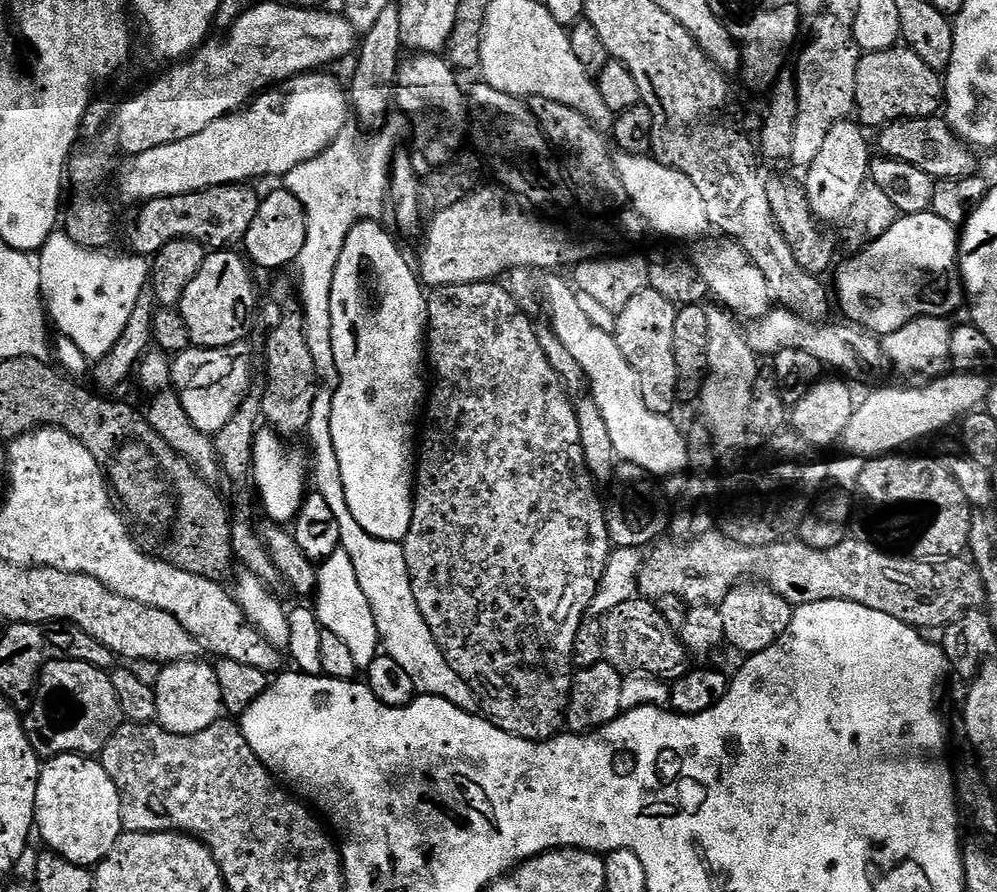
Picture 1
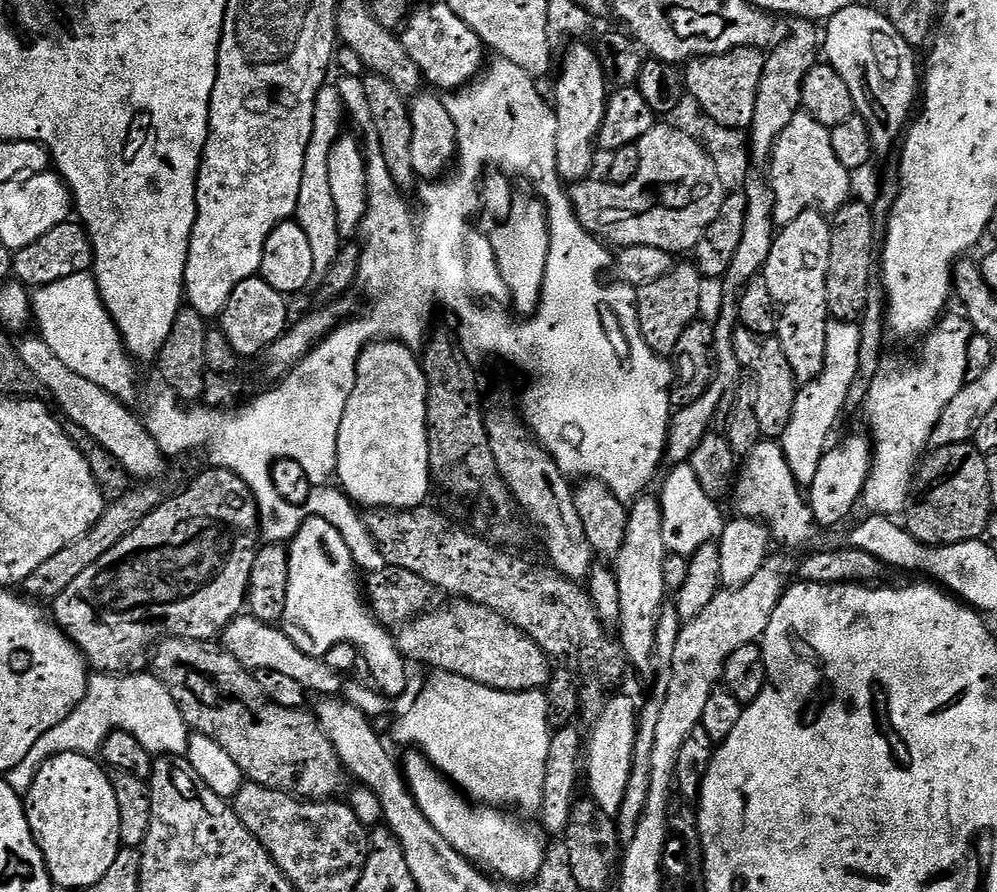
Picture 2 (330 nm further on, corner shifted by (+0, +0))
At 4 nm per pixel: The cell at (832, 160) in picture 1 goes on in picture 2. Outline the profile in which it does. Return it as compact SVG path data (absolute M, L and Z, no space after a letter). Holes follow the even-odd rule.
M816 210L804 212L777 231L762 273L779 312L776 336L786 354L786 362L790 362L800 382L818 379L826 362L831 237L832 226L827 215Z

